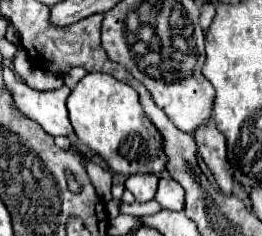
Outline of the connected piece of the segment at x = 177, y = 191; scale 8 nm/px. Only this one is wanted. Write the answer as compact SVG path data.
M170 176L160 178L160 186L156 192L156 202L166 210L182 210L184 208L184 190Z

